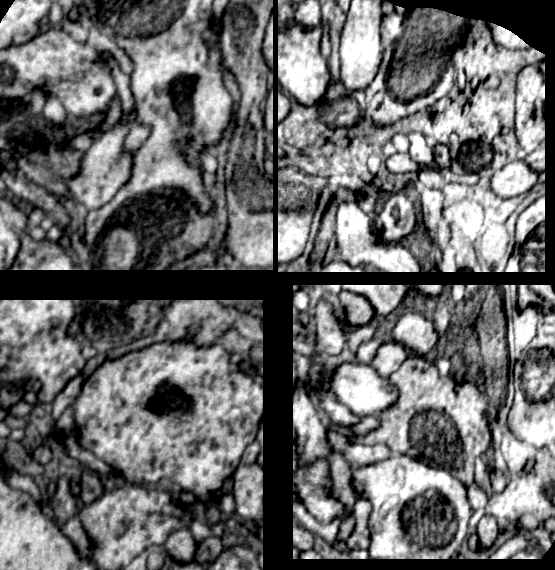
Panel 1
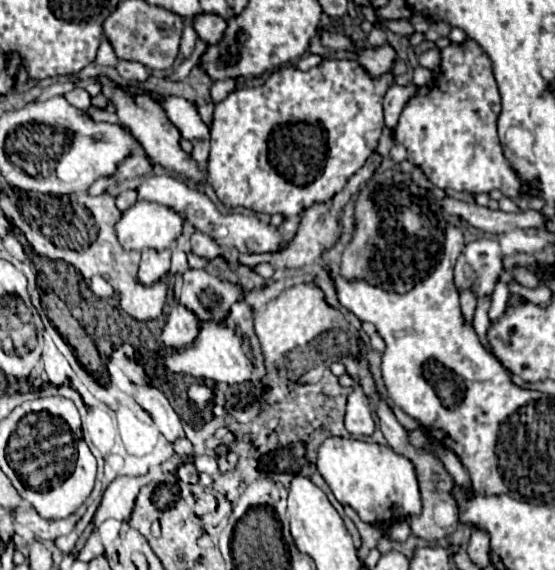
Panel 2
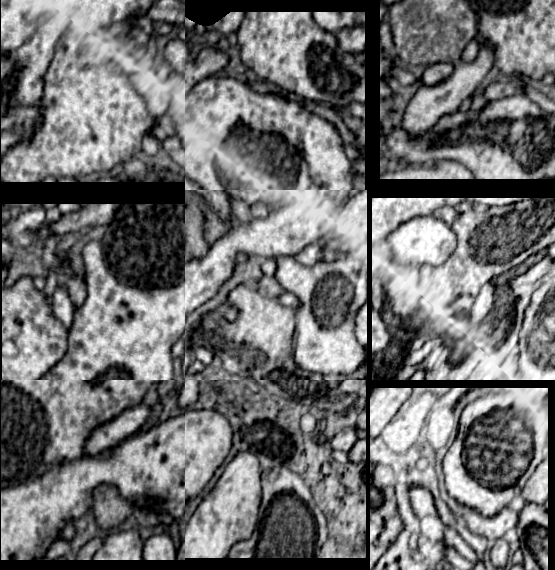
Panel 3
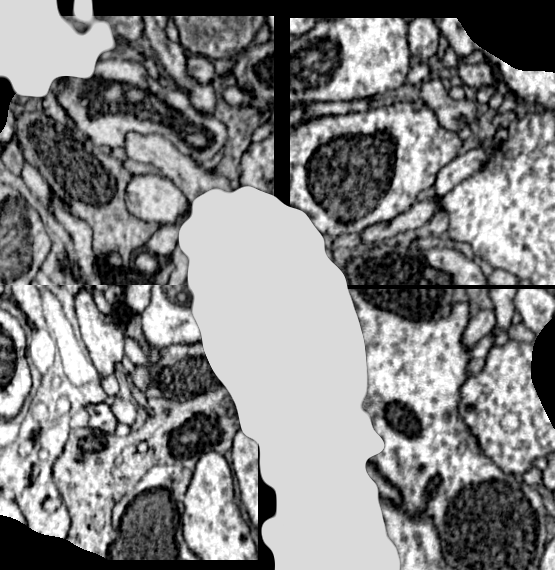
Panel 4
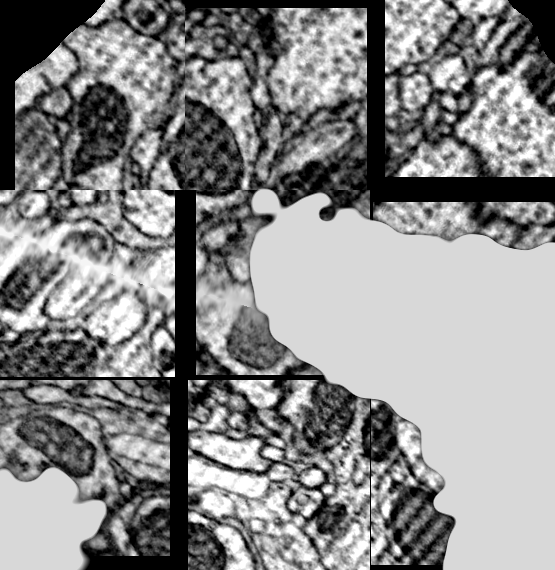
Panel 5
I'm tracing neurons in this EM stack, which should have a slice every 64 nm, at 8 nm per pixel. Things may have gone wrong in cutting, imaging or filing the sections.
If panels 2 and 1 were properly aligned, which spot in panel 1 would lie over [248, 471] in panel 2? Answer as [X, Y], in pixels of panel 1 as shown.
[392, 131]

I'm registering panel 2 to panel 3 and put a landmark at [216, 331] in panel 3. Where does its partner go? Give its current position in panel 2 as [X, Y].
[326, 339]

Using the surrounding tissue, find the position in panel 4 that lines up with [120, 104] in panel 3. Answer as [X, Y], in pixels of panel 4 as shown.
[481, 190]

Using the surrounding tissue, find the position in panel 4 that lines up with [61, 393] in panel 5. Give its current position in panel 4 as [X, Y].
[51, 205]

